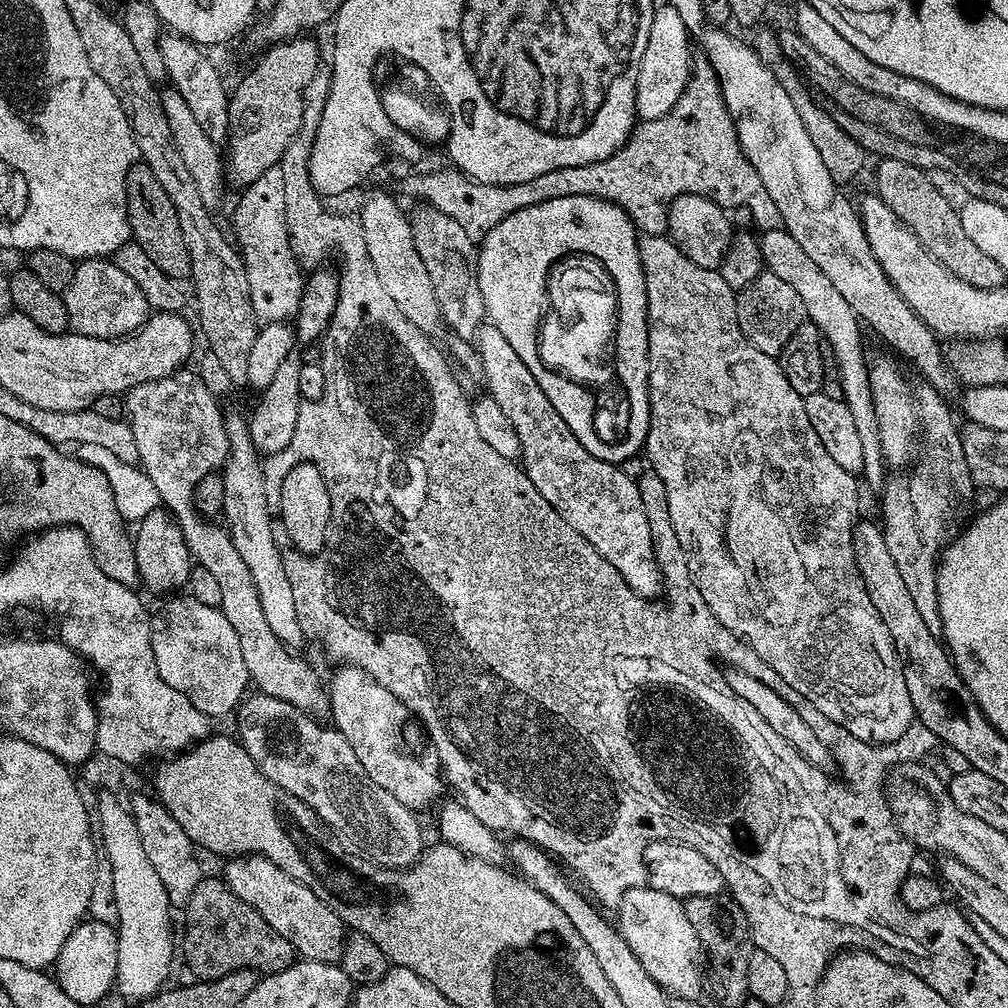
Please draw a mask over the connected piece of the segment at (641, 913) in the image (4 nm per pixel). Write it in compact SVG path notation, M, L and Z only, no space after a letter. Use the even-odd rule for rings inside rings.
M637 886L622 894L622 902L614 912L622 938L638 954L638 962L646 966L646 974L658 982L658 986L668 993L669 997L678 1000L700 1000L702 988L702 953L698 934L690 926L684 913L684 905L662 890L647 886Z

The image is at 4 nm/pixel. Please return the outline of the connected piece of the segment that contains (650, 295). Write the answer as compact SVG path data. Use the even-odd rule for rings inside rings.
M641 235L639 242L648 307L650 426L644 448L652 463L649 464L651 471L656 472L658 478L662 478L662 486L666 486L670 522L674 522L674 534L678 534L678 542L682 542L682 550L686 550L692 581L698 586L702 598L706 598L706 606L710 606L714 618L718 618L718 622L726 626L726 630L730 630L730 634L734 634L737 640L746 642L754 654L758 654L758 658L770 666L780 684L789 684L806 703L816 707L815 711L820 716L842 725L850 734L854 734L854 738L870 744L894 743L912 724L916 711L906 690L904 663L890 638L890 630L886 630L886 622L878 618L878 610L874 610L874 602L870 602L866 582L862 582L862 574L854 558L852 531L856 529L861 515L861 485L857 477L838 466L838 462L830 458L826 446L822 446L822 438L818 438L818 430L814 430L810 414L806 414L804 397L798 394L798 390L794 390L794 386L790 386L790 382L786 382L784 367L779 359L758 350L758 346L744 337L742 326L738 326L736 293L730 286L726 286L719 271L698 266L698 262L690 262L690 258L686 258L686 254L682 254L682 250L678 250L678 246L667 235Z

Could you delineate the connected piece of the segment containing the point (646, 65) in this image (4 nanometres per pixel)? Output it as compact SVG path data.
M664 2L659 5L650 22L650 38L646 38L646 50L642 50L642 62L638 66L638 82L636 83L636 115L641 121L657 120L666 114L682 98L685 88L690 79L690 68L688 72L688 44L690 48L690 37L686 30L686 22L682 22L678 10Z

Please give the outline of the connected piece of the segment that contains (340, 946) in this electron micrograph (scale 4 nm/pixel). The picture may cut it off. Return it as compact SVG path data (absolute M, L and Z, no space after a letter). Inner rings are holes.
M233 856L227 861L228 864L222 873L222 879L228 888L242 902L246 902L268 925L286 942L303 959L317 960L327 964L335 964L339 961L340 956L344 953L344 942L346 939L346 925L310 886L302 886L286 870L278 870L274 862L270 862L265 856Z

